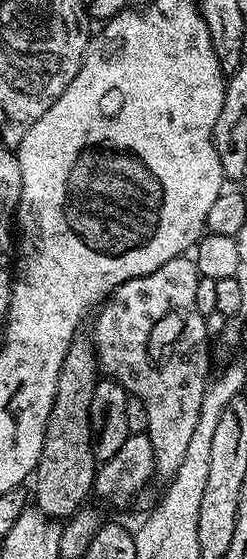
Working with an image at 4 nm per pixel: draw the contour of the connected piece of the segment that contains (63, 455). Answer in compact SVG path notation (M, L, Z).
M83 336L76 337L61 364L61 376L57 380L57 392L49 420L45 428L45 440L41 448L41 460L33 475L34 505L50 518L66 520L88 501L95 484L97 463L91 447L89 428L89 400L93 400L93 388L101 374L95 361L95 347Z

